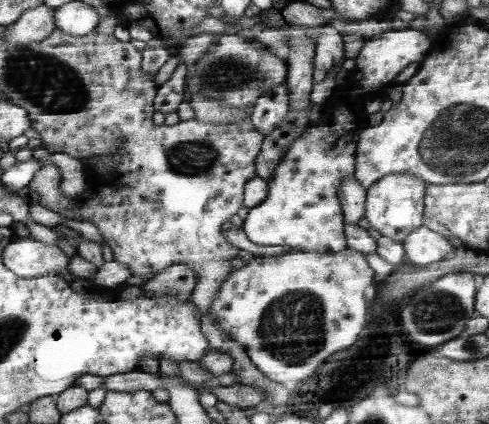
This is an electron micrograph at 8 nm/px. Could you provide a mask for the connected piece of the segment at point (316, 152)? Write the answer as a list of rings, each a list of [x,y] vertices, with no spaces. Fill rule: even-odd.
[[[410,28],[389,30],[364,40],[364,45],[356,58],[354,57],[355,66],[348,74],[347,88],[340,88],[332,95],[324,104],[320,117],[316,121],[309,121],[310,126],[285,149],[281,162],[275,167],[273,178],[267,182],[267,196],[264,201],[248,209],[241,229],[253,245],[282,246],[293,252],[302,250],[320,254],[338,253],[347,249],[343,210],[337,191],[339,181],[353,176],[355,171],[356,145],[361,133],[369,126],[364,105],[368,105],[372,98],[380,96],[379,91],[392,85],[391,79],[408,63],[419,63],[429,50],[429,44],[430,40],[424,31],[413,31]]]

